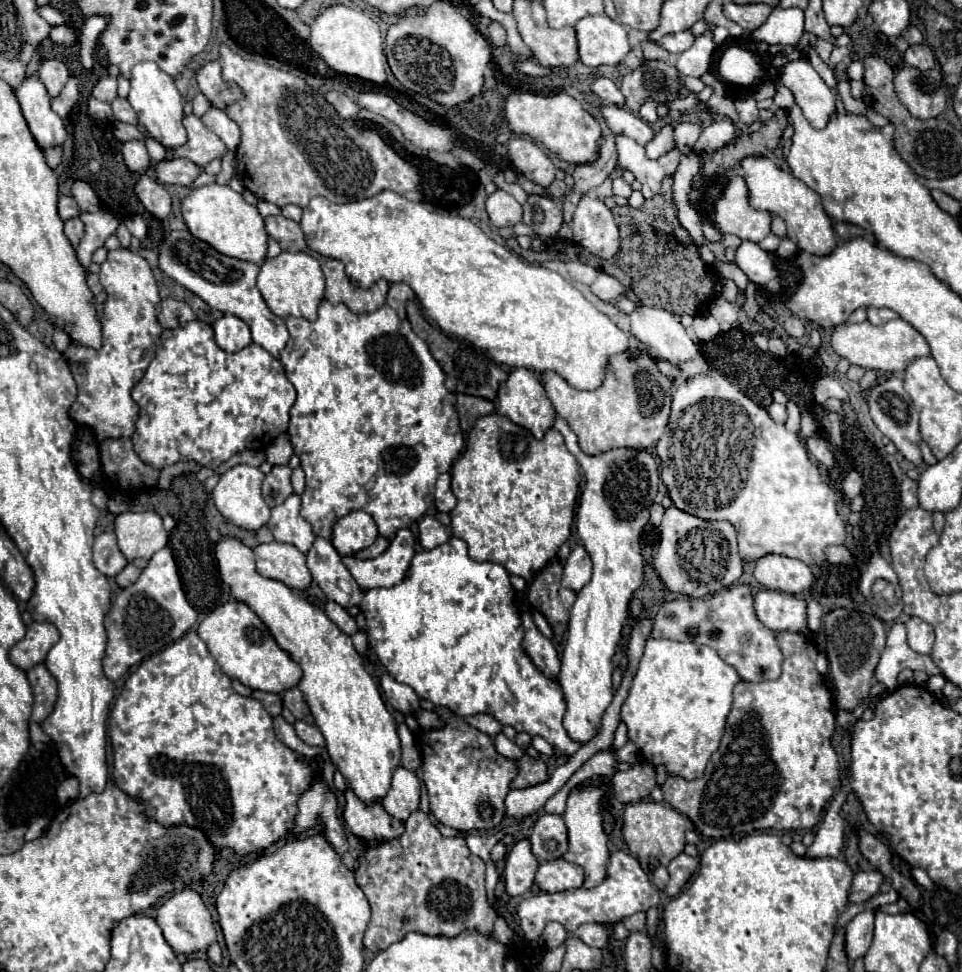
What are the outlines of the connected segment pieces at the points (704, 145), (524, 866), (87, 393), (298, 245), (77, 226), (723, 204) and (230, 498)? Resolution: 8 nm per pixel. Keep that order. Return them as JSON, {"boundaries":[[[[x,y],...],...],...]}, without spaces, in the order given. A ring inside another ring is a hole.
{"boundaries":[[[[723,117],[723,119],[717,119],[713,121],[709,127],[705,127],[703,135],[699,137],[699,141],[695,143],[695,151],[697,153],[715,153],[717,149],[723,149],[725,145],[729,145],[735,137],[735,127],[733,127],[733,121]]],[[[517,841],[505,861],[505,891],[511,897],[521,897],[533,885],[537,871],[537,857],[531,853],[529,841]]],[[[125,247],[109,251],[107,259],[101,263],[99,279],[107,291],[105,309],[101,315],[103,347],[95,351],[95,349],[71,345],[63,353],[63,357],[69,361],[71,373],[79,389],[79,395],[73,407],[69,409],[69,415],[77,423],[85,423],[93,427],[97,441],[103,441],[107,437],[133,435],[139,407],[131,399],[131,389],[141,379],[147,365],[151,363],[163,327],[157,321],[157,315],[161,311],[157,281],[153,277],[149,263],[141,255],[135,255]],[[133,349],[143,351],[143,357],[137,363],[133,363],[129,357]],[[81,361],[85,363],[83,367],[79,367]]],[[[277,215],[277,217],[265,219],[265,229],[281,245],[283,251],[291,251],[291,253],[307,251],[305,235],[303,235],[299,223],[285,219],[283,215]]],[[[69,219],[65,221],[65,235],[69,237],[69,241],[73,243],[73,247],[79,247],[81,239],[83,239],[83,223],[79,219]]],[[[741,171],[731,173],[723,197],[715,203],[713,221],[721,233],[735,233],[741,239],[761,241],[771,229],[773,215],[749,203],[749,189]]],[[[235,465],[225,475],[221,475],[219,483],[215,485],[215,489],[211,493],[219,513],[243,529],[263,527],[269,521],[269,507],[261,497],[263,477],[265,475],[257,467],[251,467],[251,465]]]]}

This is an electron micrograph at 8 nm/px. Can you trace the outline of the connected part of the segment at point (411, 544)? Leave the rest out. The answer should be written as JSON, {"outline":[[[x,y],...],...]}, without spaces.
{"outline":[[[399,529],[389,549],[375,559],[359,559],[349,553],[343,555],[343,563],[349,569],[351,577],[363,589],[373,587],[393,587],[397,585],[409,567],[411,557],[415,555],[415,537],[409,529]]]}

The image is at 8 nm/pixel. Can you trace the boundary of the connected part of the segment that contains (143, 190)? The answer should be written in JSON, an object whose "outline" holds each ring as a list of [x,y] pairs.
{"outline":[[[143,173],[139,177],[139,181],[135,183],[135,193],[141,199],[143,207],[151,215],[155,215],[157,219],[167,219],[169,217],[169,213],[171,213],[171,195],[161,183],[155,183],[153,179],[149,179]]]}

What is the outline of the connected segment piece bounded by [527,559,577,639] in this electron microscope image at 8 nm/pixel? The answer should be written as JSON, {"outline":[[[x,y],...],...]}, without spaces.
{"outline":[[[557,559],[551,561],[531,581],[531,585],[527,589],[529,603],[547,617],[557,639],[561,639],[561,635],[567,627],[569,611],[577,597],[573,591],[561,587],[561,571],[563,571],[563,565]]]}

